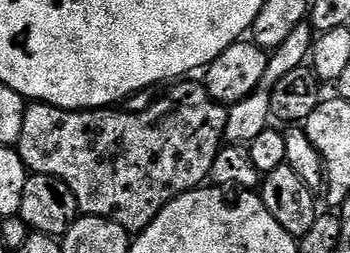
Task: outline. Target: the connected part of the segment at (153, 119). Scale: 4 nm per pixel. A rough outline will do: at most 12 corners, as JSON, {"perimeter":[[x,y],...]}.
{"perimeter":[[200,81],[138,114],[26,105],[17,155],[146,230],[198,189],[228,109]]}

